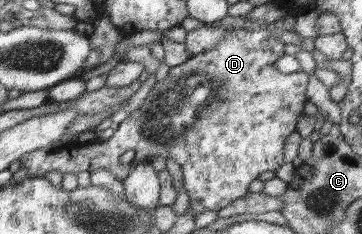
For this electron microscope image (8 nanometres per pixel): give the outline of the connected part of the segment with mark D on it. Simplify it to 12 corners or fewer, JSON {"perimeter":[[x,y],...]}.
{"perimeter":[[264,24],[157,81],[109,140],[28,177],[174,159],[194,216],[284,163],[308,73]]}

